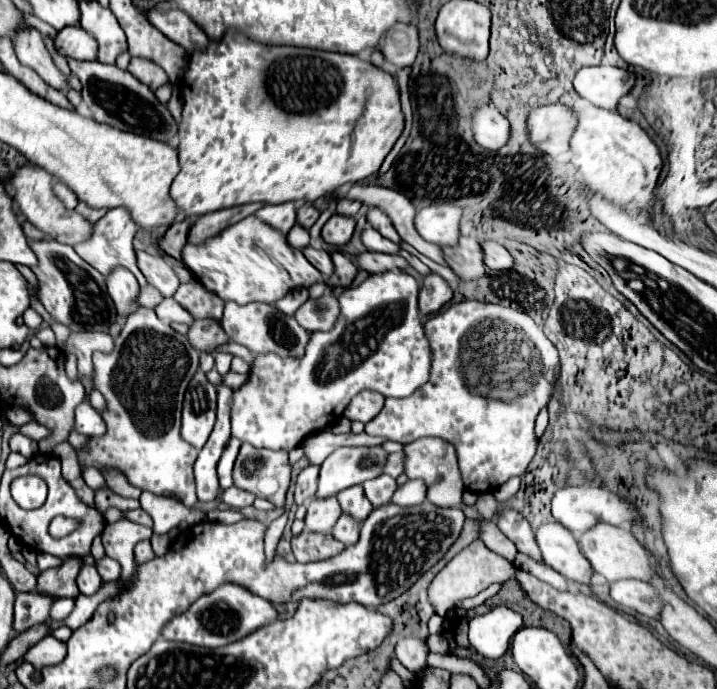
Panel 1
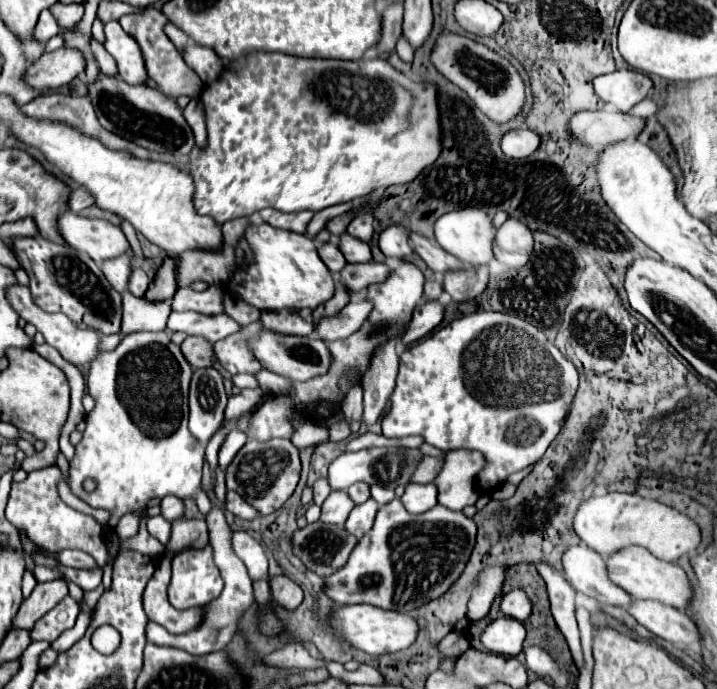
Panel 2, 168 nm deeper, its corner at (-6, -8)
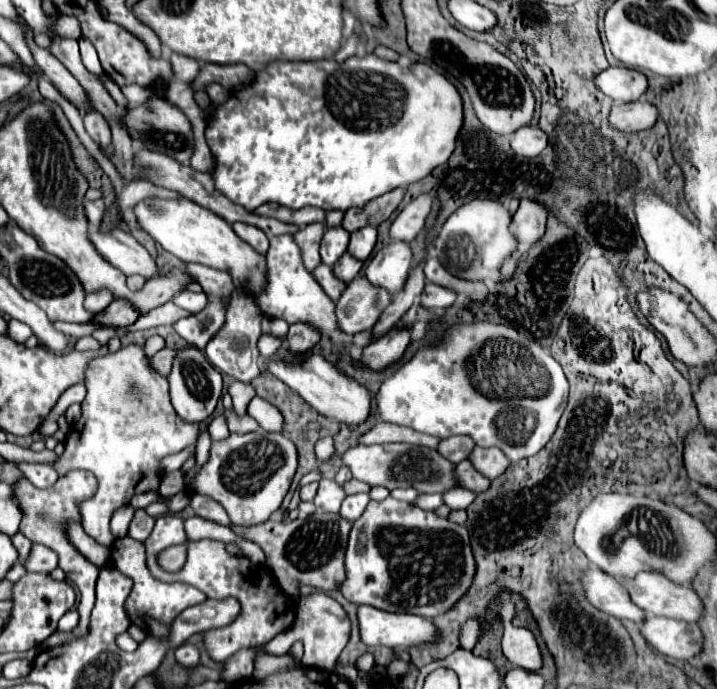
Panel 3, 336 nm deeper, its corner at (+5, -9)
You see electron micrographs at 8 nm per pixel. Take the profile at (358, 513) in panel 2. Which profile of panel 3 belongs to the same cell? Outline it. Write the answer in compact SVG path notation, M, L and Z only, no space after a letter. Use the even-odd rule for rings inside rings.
M357 493L357 495L347 495L343 505L341 505L341 515L347 521L357 521L357 517L361 517L361 513L365 511L369 503L369 495L367 493Z

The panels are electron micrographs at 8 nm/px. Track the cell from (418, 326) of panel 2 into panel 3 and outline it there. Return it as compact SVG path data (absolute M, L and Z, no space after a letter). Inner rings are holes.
M391 329L389 333L385 333L385 337L381 337L381 341L373 341L363 349L359 365L371 371L383 371L403 357L409 341L409 329Z

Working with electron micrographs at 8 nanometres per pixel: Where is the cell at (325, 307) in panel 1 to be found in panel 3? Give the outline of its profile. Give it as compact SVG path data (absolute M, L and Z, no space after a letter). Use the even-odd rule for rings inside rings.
M357 277L347 285L345 293L337 301L339 327L347 335L371 329L391 301L393 297L389 297L385 289L369 285L367 277Z

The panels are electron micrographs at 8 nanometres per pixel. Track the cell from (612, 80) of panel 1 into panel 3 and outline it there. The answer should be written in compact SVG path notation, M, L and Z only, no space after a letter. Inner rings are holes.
M609 67L595 77L595 83L615 103L637 101L647 91L647 77L627 67Z

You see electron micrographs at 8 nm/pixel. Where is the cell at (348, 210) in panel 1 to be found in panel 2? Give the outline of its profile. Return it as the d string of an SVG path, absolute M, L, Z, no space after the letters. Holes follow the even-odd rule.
M360 212L358 216L352 218L352 222L348 224L348 234L368 242L372 238L372 232L374 232L374 216L368 214L368 212Z

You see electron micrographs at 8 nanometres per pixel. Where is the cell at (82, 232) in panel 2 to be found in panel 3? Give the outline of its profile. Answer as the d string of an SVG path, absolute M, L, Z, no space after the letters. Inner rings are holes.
M91 229L89 235L95 249L123 275L141 275L145 279L159 275L159 267L155 259L151 259L151 255L147 253L147 249L121 229L115 229L111 233L99 233Z

